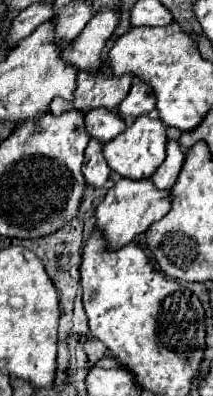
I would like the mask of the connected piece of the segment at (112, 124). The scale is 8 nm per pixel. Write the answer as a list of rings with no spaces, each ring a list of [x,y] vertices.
[[[95,108],[87,112],[85,126],[87,126],[87,132],[99,138],[103,144],[127,128],[123,118],[119,118],[115,110],[107,110],[107,108]]]

